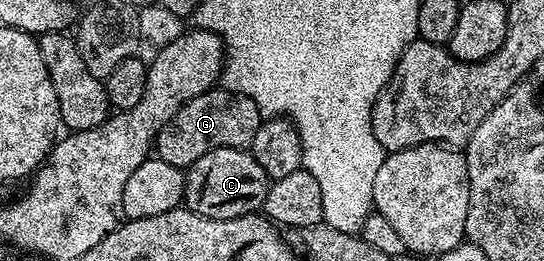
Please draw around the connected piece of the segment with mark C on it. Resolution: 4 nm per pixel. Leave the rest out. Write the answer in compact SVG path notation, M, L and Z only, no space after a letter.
M224 147L203 153L185 171L184 206L208 219L238 219L260 212L265 205L271 180L248 150Z

